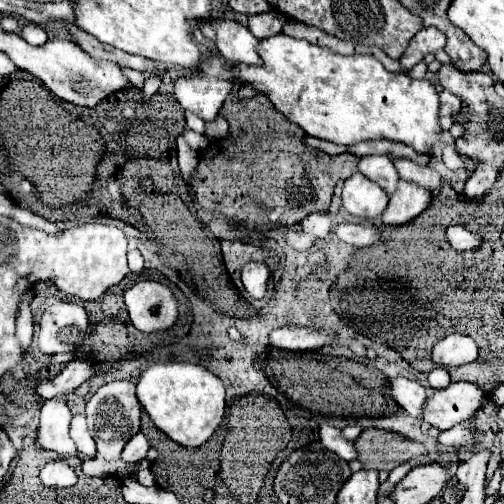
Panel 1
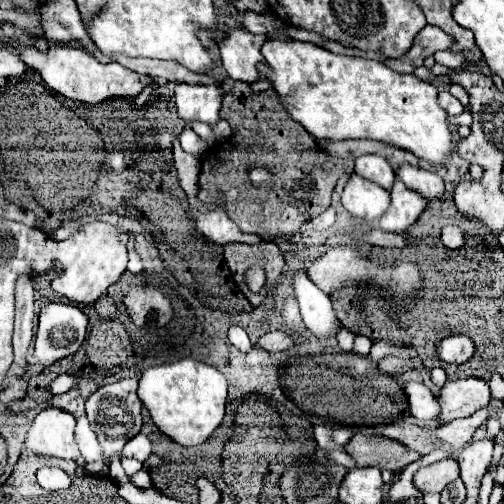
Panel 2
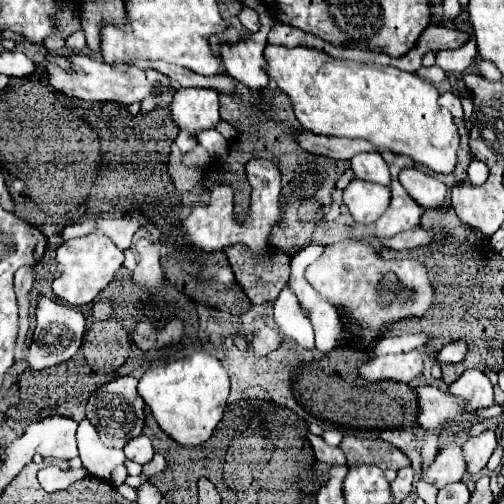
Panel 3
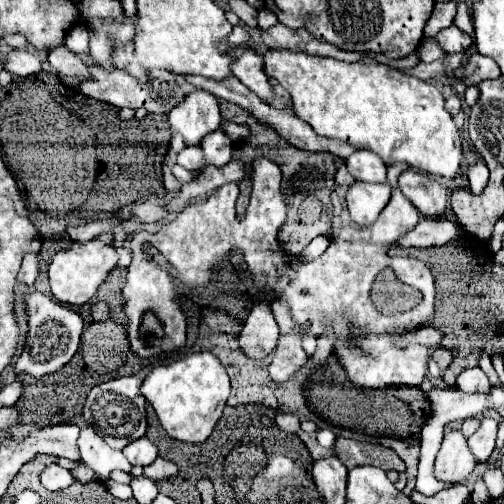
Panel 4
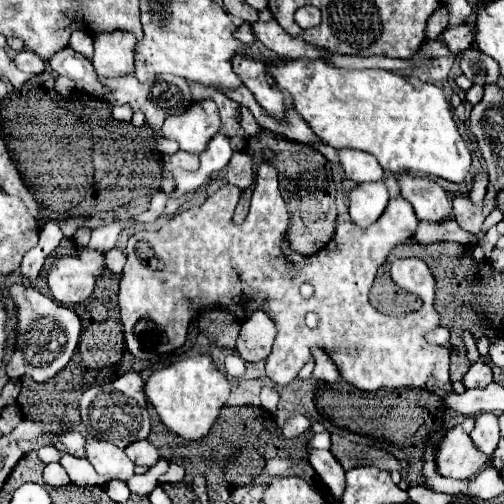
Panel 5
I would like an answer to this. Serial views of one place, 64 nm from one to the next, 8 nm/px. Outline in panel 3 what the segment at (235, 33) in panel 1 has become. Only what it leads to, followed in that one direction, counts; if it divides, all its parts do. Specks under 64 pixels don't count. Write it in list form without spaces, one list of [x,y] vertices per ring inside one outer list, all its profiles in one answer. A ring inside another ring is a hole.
[[[266,12],[259,14],[259,21],[259,31],[250,38],[242,38],[238,44],[222,44],[222,60],[226,72],[250,90],[264,90],[268,84],[268,74],[264,70],[266,60],[262,52],[266,48],[266,34],[275,21]]]

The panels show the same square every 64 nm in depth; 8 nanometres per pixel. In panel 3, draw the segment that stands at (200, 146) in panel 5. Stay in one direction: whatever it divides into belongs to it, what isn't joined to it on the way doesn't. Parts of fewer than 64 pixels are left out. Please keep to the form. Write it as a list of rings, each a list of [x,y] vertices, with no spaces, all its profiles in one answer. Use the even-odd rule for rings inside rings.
[[[180,88],[170,112],[180,130],[196,136],[200,130],[210,130],[220,122],[218,92],[206,88]]]

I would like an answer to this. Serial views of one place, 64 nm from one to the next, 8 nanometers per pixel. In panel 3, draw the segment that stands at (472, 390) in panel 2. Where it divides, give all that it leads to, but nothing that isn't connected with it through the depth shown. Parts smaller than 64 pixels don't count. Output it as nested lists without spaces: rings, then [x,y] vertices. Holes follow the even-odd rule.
[[[466,370],[454,384],[448,386],[448,390],[454,396],[472,400],[478,408],[488,408],[494,404],[494,388],[480,370]]]

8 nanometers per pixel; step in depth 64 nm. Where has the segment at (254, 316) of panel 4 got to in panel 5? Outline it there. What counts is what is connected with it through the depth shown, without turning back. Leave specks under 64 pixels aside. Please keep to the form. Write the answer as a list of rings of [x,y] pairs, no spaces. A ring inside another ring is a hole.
[[[254,312],[248,320],[242,322],[240,336],[236,340],[236,350],[246,362],[258,362],[268,358],[272,342],[276,336],[276,328],[264,312]]]

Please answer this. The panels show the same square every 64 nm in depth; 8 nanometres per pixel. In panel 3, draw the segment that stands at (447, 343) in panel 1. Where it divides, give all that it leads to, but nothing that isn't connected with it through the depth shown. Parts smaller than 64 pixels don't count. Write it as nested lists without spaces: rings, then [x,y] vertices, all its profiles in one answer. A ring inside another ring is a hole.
[[[452,342],[438,352],[438,364],[460,362],[460,360],[464,360],[464,354],[466,354],[466,344],[464,342]]]

